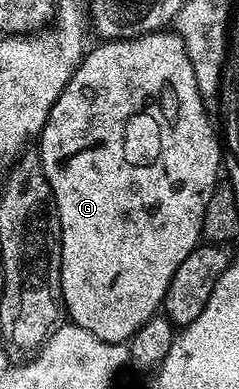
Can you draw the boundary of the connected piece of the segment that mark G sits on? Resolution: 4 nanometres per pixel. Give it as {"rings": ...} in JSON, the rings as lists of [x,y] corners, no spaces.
{"rings":[[[160,30],[157,32],[146,32],[143,36],[135,36],[132,40],[108,40],[99,42],[95,49],[88,51],[82,62],[76,68],[75,73],[69,78],[69,82],[65,86],[65,90],[61,90],[61,94],[57,98],[57,102],[53,106],[53,110],[49,110],[47,121],[43,127],[43,131],[38,133],[39,149],[37,155],[39,164],[43,168],[43,177],[47,179],[51,187],[51,194],[55,201],[55,215],[59,218],[59,277],[61,278],[61,304],[69,315],[70,323],[81,326],[85,330],[89,330],[89,334],[93,334],[97,338],[101,338],[110,344],[122,344],[130,341],[131,335],[141,326],[145,326],[145,322],[149,322],[149,318],[156,315],[163,307],[163,299],[169,290],[169,282],[173,282],[173,274],[177,270],[177,266],[181,266],[181,262],[185,262],[185,258],[200,243],[203,235],[203,219],[205,218],[205,210],[209,206],[209,198],[213,194],[216,184],[220,183],[219,163],[223,160],[223,152],[219,149],[219,136],[215,133],[215,128],[211,125],[211,120],[207,117],[208,105],[205,103],[203,96],[199,93],[197,86],[197,74],[193,74],[193,62],[189,62],[189,54],[183,45],[183,39],[171,30]]]}

